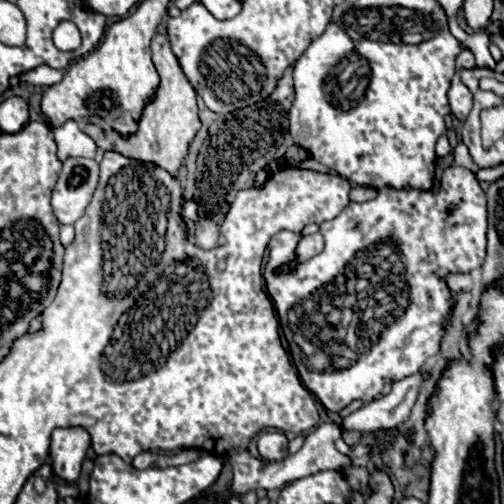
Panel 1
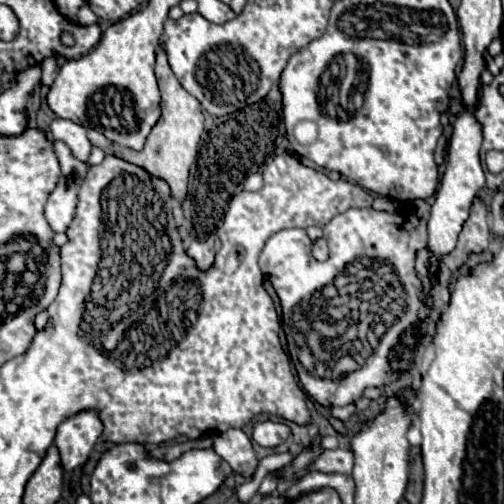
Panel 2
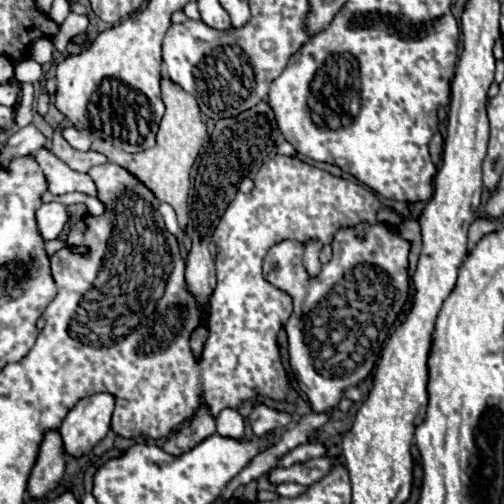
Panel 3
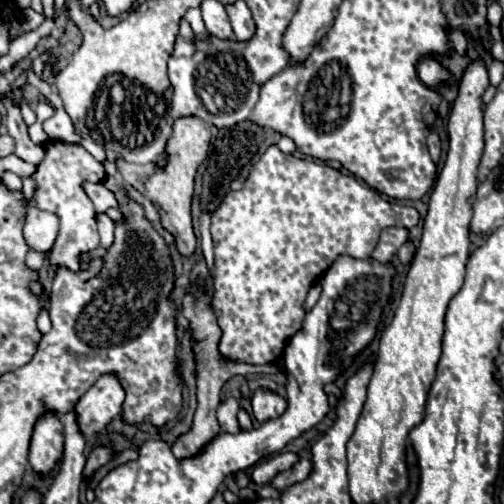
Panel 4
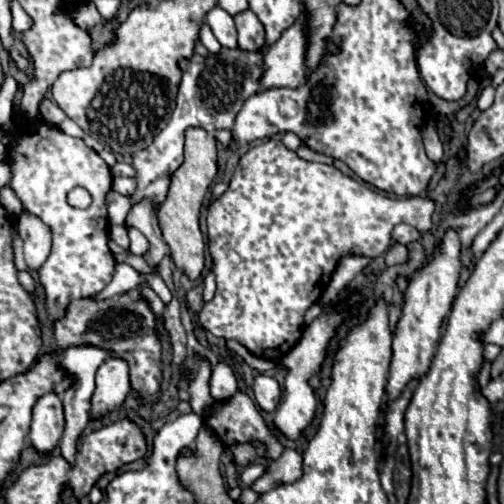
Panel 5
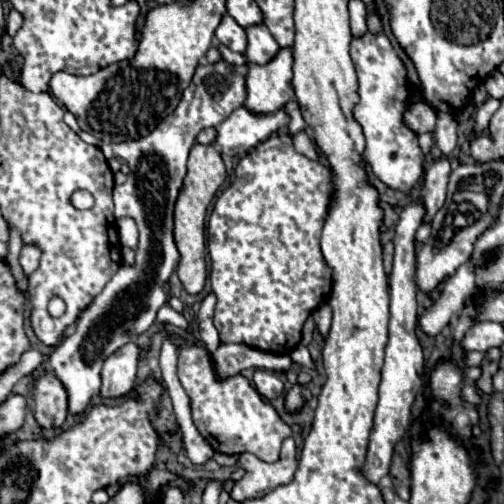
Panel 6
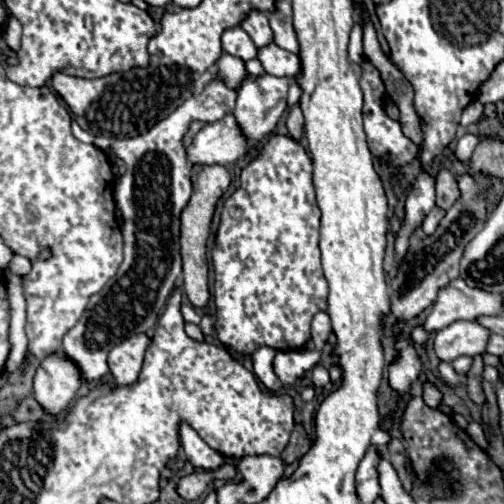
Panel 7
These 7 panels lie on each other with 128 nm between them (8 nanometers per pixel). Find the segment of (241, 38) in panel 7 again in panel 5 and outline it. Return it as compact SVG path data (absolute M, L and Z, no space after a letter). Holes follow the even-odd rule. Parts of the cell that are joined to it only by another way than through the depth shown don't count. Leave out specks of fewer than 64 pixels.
M214 6L208 14L206 14L206 24L212 28L216 40L224 46L224 48L236 48L236 26L234 26L234 18L222 10L220 6Z

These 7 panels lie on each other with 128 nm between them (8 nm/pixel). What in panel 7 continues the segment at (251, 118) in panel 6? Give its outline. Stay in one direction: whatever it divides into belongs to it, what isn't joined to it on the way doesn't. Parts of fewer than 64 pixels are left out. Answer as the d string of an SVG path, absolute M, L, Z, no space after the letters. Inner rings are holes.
M226 114L222 120L212 122L198 132L198 136L194 138L194 144L188 148L188 158L192 164L232 164L240 156L244 156L244 152L248 152L248 146L250 146L250 140L240 130L236 118L232 114Z

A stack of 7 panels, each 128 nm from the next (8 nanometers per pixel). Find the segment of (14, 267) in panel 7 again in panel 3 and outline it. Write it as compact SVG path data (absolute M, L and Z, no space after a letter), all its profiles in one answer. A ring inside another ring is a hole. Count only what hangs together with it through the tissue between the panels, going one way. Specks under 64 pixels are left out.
M48 202L36 210L36 220L38 220L38 226L40 226L44 240L54 240L60 236L60 232L68 224L70 214L64 204Z

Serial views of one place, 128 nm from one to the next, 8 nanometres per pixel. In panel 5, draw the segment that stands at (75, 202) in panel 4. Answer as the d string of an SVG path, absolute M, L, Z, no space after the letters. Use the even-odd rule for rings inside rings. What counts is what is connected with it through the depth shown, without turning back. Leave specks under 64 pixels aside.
M48 122L28 126L20 124L12 130L10 170L14 176L8 186L14 188L24 210L44 220L52 230L52 252L40 268L40 282L46 292L48 316L54 324L64 316L72 298L102 292L114 276L116 262L106 244L108 214L104 208L104 198L112 188L112 172L108 164L104 164L104 160L100 160L100 156L82 140L66 136ZM76 186L86 188L92 196L92 204L86 210L72 208L66 200L68 192Z

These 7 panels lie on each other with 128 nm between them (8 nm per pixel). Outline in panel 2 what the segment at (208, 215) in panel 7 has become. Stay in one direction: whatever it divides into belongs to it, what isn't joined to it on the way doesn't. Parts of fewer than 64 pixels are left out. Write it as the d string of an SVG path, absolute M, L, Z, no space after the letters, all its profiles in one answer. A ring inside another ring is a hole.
M158 50L156 52L156 78L158 78L158 86L162 92L162 116L158 118L156 126L152 128L152 132L146 138L144 150L134 152L130 148L124 148L120 144L110 142L104 134L96 132L96 130L88 130L88 138L94 146L98 146L100 150L104 150L106 154L114 154L120 156L126 162L132 162L136 166L142 166L144 170L148 170L152 176L162 178L170 184L172 196L184 200L186 196L186 186L188 186L188 170L194 164L196 156L198 156L198 142L201 140L204 129L204 114L200 110L200 102L182 88L182 84L178 82L178 78L174 76L168 60L166 60L166 52Z

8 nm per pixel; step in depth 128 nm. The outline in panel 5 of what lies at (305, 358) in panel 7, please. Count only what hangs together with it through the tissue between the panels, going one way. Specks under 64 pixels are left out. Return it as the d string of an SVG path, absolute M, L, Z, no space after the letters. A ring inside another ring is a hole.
M220 362L214 370L212 370L212 380L210 380L210 392L212 392L212 398L216 402L222 402L222 400L228 400L234 392L236 392L236 374L234 370Z

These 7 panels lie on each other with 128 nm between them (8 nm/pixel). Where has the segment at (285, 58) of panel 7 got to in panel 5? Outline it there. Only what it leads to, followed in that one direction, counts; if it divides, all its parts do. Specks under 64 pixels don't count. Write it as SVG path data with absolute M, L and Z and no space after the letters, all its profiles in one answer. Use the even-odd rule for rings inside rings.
M246 10L234 16L236 30L238 30L238 46L242 50L264 50L264 26L256 18L254 12Z

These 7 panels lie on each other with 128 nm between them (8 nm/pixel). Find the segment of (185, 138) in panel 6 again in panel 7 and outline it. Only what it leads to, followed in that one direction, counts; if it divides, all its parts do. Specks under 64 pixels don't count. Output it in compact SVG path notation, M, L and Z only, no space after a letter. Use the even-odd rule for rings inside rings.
M210 80L200 94L194 96L194 100L186 100L180 108L176 108L168 118L158 122L154 128L150 128L146 134L139 134L134 138L122 138L116 140L106 152L116 154L118 158L124 160L126 164L126 174L120 178L116 184L114 196L116 196L116 206L122 212L124 218L124 262L118 268L116 276L106 282L106 286L94 294L86 306L86 312L78 320L78 324L64 336L62 340L62 352L68 360L72 360L84 382L90 380L100 380L108 372L106 356L112 350L112 346L120 344L128 336L148 332L154 328L160 310L166 304L166 298L174 290L174 282L178 274L182 272L182 262L180 262L180 212L190 200L192 194L192 182L190 182L190 168L186 148L184 148L184 134L190 128L192 120L202 120L202 122L216 122L230 114L236 104L236 90L228 88L222 80Z

